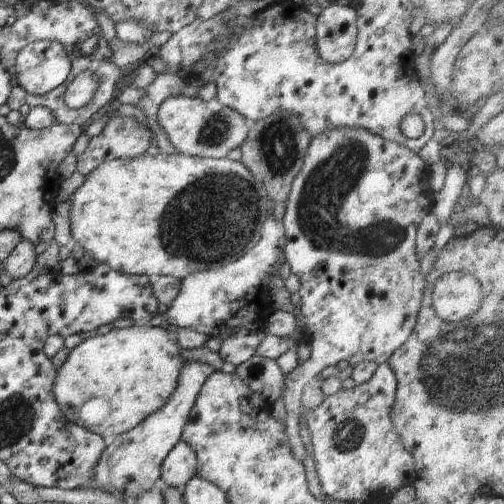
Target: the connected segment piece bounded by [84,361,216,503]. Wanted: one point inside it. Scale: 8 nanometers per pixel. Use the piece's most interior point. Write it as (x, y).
(132, 464)

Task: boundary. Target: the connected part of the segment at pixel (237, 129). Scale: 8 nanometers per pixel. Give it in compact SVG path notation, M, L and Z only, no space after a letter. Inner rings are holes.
M170 95L160 104L157 118L179 153L209 159L226 157L230 150L238 148L246 140L251 129L250 122L242 113L223 105L216 97L204 100L199 96Z

